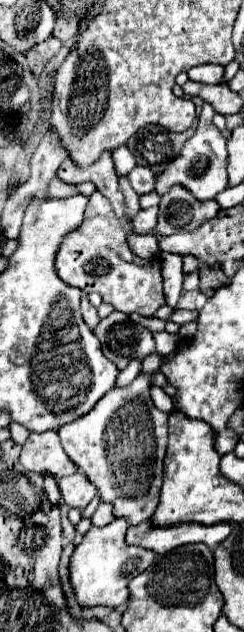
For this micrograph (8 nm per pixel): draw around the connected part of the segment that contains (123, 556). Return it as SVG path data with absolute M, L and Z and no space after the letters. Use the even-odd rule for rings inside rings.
M115 519L105 527L91 527L75 547L69 563L69 581L81 607L123 607L129 599L127 583L153 563L153 551L125 545L125 529L129 529L125 519Z

